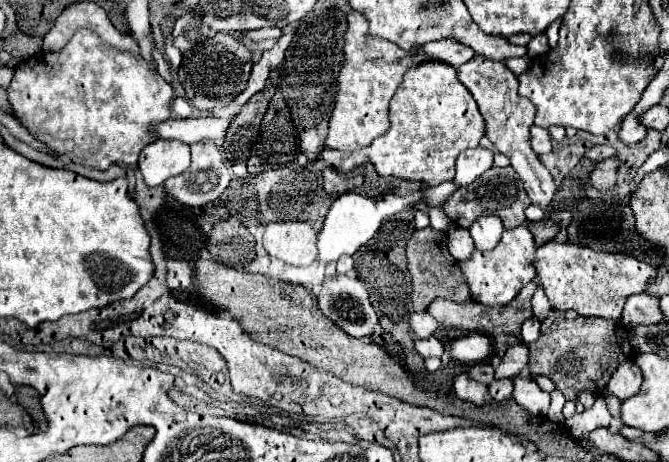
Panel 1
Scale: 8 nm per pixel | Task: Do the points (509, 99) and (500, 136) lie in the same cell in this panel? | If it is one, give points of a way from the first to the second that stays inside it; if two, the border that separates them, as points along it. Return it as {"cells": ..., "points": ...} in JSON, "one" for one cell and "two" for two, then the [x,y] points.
{"cells":"one","points":[[512,121]]}

